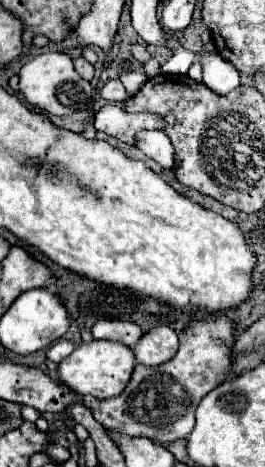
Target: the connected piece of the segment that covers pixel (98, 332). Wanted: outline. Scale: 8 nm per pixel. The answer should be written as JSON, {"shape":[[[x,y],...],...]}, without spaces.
{"shape":[[[98,320],[92,328],[92,336],[96,340],[114,340],[134,348],[142,336],[142,328],[134,322],[124,320]]]}

